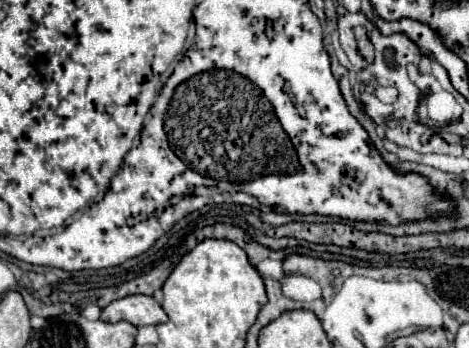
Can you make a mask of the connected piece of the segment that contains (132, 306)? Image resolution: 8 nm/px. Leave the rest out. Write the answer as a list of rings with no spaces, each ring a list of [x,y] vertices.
[[[129,295],[123,299],[117,299],[109,303],[101,311],[101,319],[107,323],[117,323],[117,321],[129,321],[135,327],[143,325],[159,325],[167,321],[167,315],[163,307],[147,295]]]

